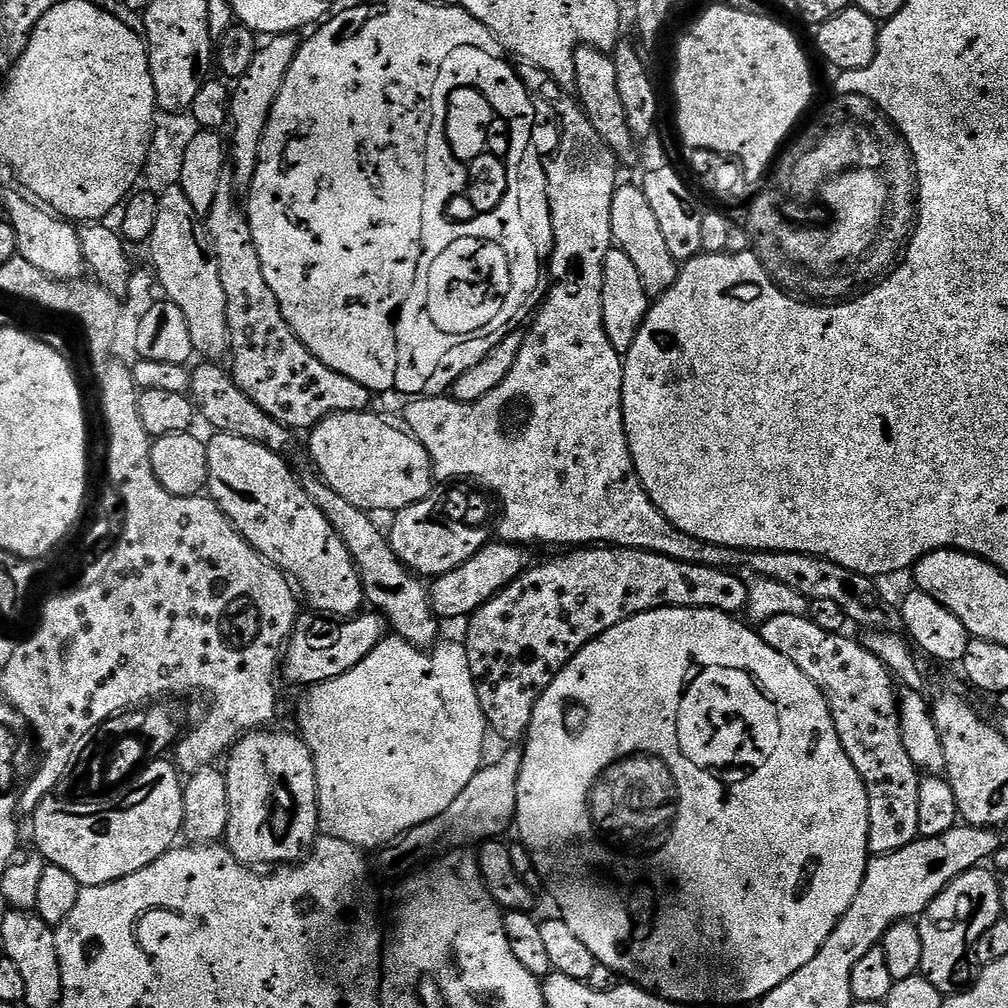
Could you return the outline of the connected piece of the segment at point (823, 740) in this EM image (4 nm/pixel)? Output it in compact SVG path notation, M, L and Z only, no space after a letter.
M655 608L642 614L634 614L618 626L610 626L598 638L594 638L589 644L574 657L560 673L550 682L548 689L538 698L534 706L534 714L530 718L528 734L522 744L524 761L518 774L518 802L516 803L516 814L514 817L515 831L520 831L519 843L524 845L524 849L532 855L534 866L538 870L543 887L548 887L548 892L552 895L552 900L556 903L559 919L570 926L573 934L590 949L590 954L594 954L597 964L610 966L617 977L631 982L639 987L655 992L657 996L663 996L665 1000L674 1000L677 1005L684 1004L704 1004L707 1000L717 1000L720 1004L748 1004L762 999L766 994L770 994L786 978L798 974L818 950L834 934L834 926L838 926L840 919L850 910L854 898L858 898L858 890L862 886L862 878L866 874L866 866L870 859L868 851L868 831L870 830L870 810L868 809L868 795L864 780L854 770L854 762L846 754L842 742L838 738L838 730L834 726L834 718L822 690L790 662L778 650L773 650L762 642L759 631L755 627L747 628L735 615L727 612L719 612L713 608Z

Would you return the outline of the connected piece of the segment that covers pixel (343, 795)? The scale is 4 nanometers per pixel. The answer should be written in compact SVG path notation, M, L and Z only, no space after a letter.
M392 634L385 638L354 670L346 670L338 678L330 678L321 684L311 685L304 696L304 705L300 708L300 729L299 735L302 737L314 758L314 770L316 771L316 801L320 807L319 831L325 836L342 838L344 842L356 844L365 850L383 849L400 839L405 832L414 830L414 826L422 826L422 822L430 822L430 818L438 818L442 810L446 810L466 790L466 785L470 783L470 778L478 774L478 770L484 767L486 757L484 757L484 743L490 737L488 719L484 716L482 702L478 698L476 689L476 679L474 674L470 674L470 658L468 651L464 649L463 643L444 644L440 642L431 649L415 648L410 642L401 640L399 636Z

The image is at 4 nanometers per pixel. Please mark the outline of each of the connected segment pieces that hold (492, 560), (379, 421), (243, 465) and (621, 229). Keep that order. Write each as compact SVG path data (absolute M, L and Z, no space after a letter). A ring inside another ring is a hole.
M489 542L478 554L474 554L462 566L442 573L435 577L430 584L432 610L441 621L456 620L459 616L471 617L486 601L492 599L497 592L501 592L506 585L514 582L524 573L529 563L528 556L519 544L505 544L503 542Z
M372 410L339 412L327 416L322 423L311 429L309 435L312 437L308 440L308 452L316 463L315 471L328 487L342 494L346 502L354 502L354 506L363 508L366 512L395 514L414 502L422 502L422 498L429 496L434 487L432 463L428 452L417 442L415 436L403 427L400 428L387 424L382 417L375 416Z
M216 432L213 437L207 441L207 495L226 513L246 542L291 578L318 611L339 618L357 615L365 599L356 563L334 526L326 520L326 514L306 494L297 473L292 473L291 466L283 460L285 457L229 432Z
M632 184L617 187L612 195L612 239L615 247L622 249L630 257L630 262L638 269L638 275L642 278L642 286L649 298L655 298L666 294L670 286L680 276L681 265L670 254L666 247L662 229L658 227L658 218L654 215L654 209L650 202L646 202L646 194L643 187Z

